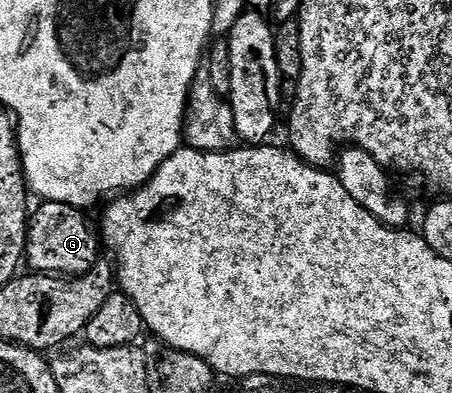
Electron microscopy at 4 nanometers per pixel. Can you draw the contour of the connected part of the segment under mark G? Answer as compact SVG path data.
M52 200L40 203L40 208L30 213L27 221L26 267L32 273L45 276L70 278L90 270L101 259L101 232L91 225L91 220L82 208L74 208L65 202Z

